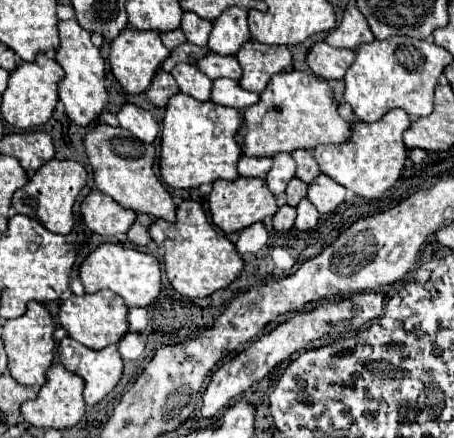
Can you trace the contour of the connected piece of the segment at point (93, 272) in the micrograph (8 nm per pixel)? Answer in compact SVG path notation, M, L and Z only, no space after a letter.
M105 243L95 249L79 269L81 283L85 285L87 293L97 293L101 289L111 289L123 297L129 307L149 307L161 293L161 267L159 259L147 255L143 251Z

